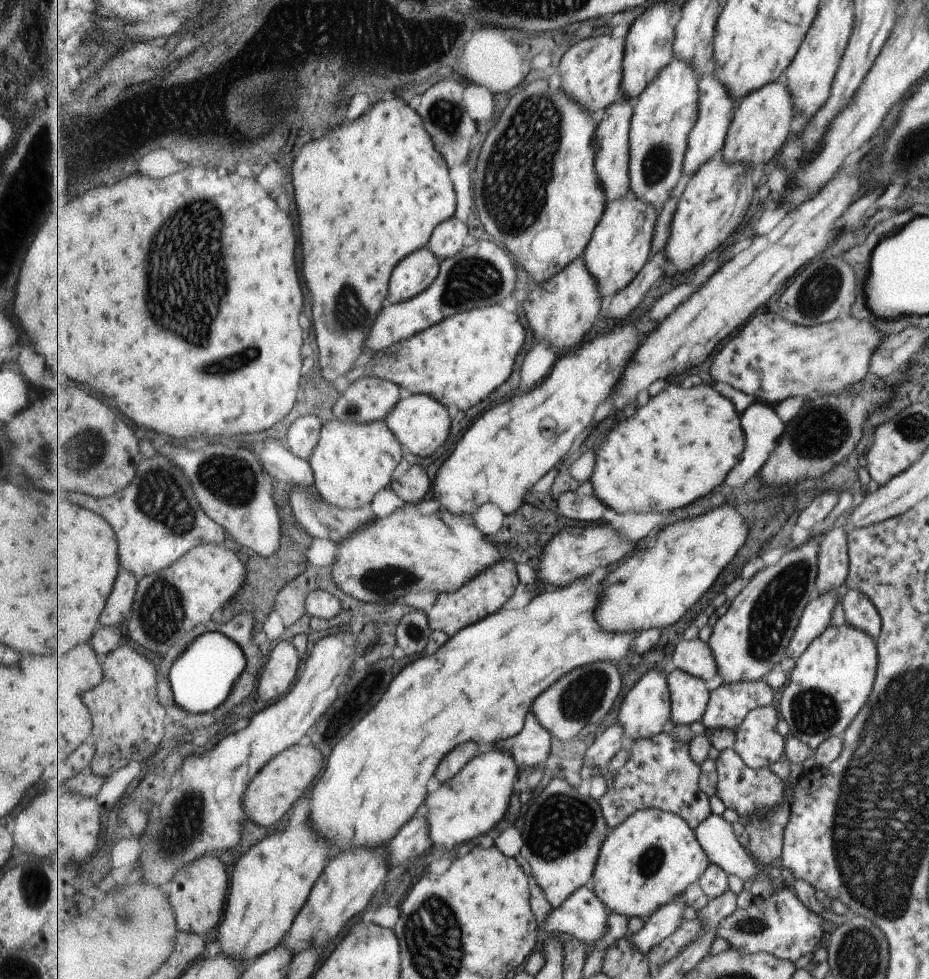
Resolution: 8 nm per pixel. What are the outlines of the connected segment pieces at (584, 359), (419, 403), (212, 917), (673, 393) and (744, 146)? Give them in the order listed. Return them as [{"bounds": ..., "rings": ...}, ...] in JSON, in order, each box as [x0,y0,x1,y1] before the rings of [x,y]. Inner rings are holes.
[{"bounds":[431,324,639,516],"rings":[[[629,324],[629,326],[617,328],[615,332],[607,336],[597,338],[595,342],[579,348],[571,356],[561,358],[559,364],[555,364],[553,372],[549,374],[549,378],[543,382],[543,386],[535,388],[533,392],[521,394],[489,410],[487,414],[483,414],[475,422],[475,426],[471,426],[465,432],[463,442],[459,440],[449,462],[445,462],[437,474],[431,496],[437,500],[441,510],[451,512],[451,514],[455,512],[455,516],[475,514],[479,512],[481,506],[491,502],[491,504],[497,504],[507,516],[519,512],[527,498],[527,490],[533,484],[537,484],[549,470],[553,470],[559,464],[559,460],[565,458],[575,438],[593,424],[593,420],[597,418],[597,410],[601,408],[601,404],[609,400],[607,396],[611,396],[619,376],[623,374],[623,368],[631,360],[633,352],[637,352],[639,348],[639,340],[635,332],[637,332],[635,324]]]},{"bounds":[385,392,453,458],"rings":[[[410,392],[404,394],[395,408],[389,412],[385,421],[390,425],[395,436],[399,438],[403,448],[407,448],[411,454],[420,458],[423,456],[427,458],[427,456],[435,454],[447,442],[449,432],[451,432],[451,422],[453,422],[447,406],[437,400],[435,396]]]},{"bounds":[168,856,229,934],"rings":[[[201,856],[189,866],[181,868],[168,885],[168,894],[175,910],[176,925],[179,931],[203,934],[217,928],[225,914],[227,892],[229,892],[229,876],[225,864],[219,856]]]},{"bounds":[589,386,745,513],"rings":[[[669,386],[659,396],[651,398],[647,406],[639,408],[631,420],[627,420],[621,430],[609,436],[603,452],[599,454],[595,480],[589,479],[597,497],[609,509],[617,513],[665,512],[679,506],[691,504],[697,498],[711,494],[721,486],[727,474],[741,462],[745,452],[745,432],[741,428],[741,418],[735,404],[717,392],[713,386],[697,386],[683,390],[681,386]]]},{"bounds":[721,80,795,167],"rings":[[[786,80],[766,85],[761,90],[747,95],[735,108],[733,120],[721,154],[729,163],[743,163],[749,167],[771,162],[781,146],[792,135],[791,124],[795,118],[795,107]]]}]

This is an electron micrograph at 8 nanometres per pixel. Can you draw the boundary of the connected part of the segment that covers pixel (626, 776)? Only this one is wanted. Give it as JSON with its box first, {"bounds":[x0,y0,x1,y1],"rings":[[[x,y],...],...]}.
{"bounds":[599,731,711,830],"rings":[[[669,731],[661,732],[651,738],[639,738],[631,742],[629,748],[629,758],[627,762],[614,774],[615,790],[613,784],[609,786],[609,792],[603,795],[599,800],[602,806],[602,812],[608,827],[613,830],[618,828],[629,816],[639,810],[658,809],[668,811],[681,816],[690,826],[696,830],[701,822],[704,822],[708,816],[711,816],[711,804],[708,802],[707,792],[701,788],[702,769],[701,764],[697,764],[691,756],[691,743],[684,741],[682,738],[675,740]]]}

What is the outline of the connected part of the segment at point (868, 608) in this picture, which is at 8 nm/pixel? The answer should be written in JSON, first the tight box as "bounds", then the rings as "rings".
{"bounds":[841,588,880,642],"rings":[[[849,588],[841,600],[843,614],[845,614],[846,623],[865,632],[875,642],[880,632],[880,617],[877,606],[864,596],[859,590]]]}

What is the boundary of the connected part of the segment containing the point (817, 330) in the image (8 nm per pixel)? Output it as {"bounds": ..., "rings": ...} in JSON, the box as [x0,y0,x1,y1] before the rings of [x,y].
{"bounds":[711,310,879,404],"rings":[[[773,310],[755,314],[751,322],[723,346],[713,360],[711,374],[719,382],[727,382],[737,390],[767,398],[769,404],[775,404],[789,396],[837,392],[841,386],[861,382],[877,342],[879,332],[855,318],[835,318],[829,324],[803,328],[801,324],[785,322],[785,318]]]}

